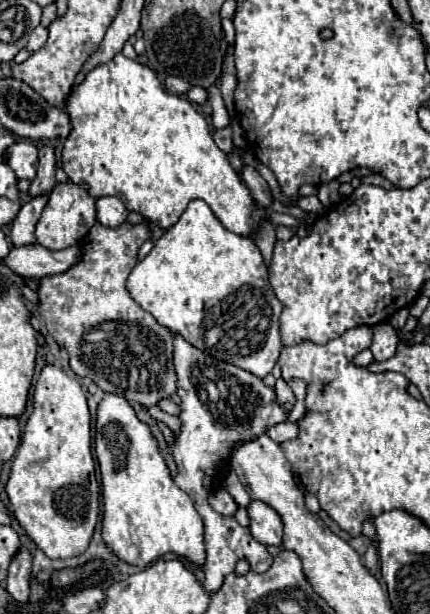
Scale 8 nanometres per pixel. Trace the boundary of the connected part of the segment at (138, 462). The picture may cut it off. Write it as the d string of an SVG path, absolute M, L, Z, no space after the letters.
M106 393L102 401L98 403L96 413L96 435L94 435L94 447L96 457L100 463L100 475L102 475L102 537L106 545L126 563L146 567L156 557L162 557L166 553L174 553L176 557L186 557L194 563L204 563L204 525L194 509L194 503L188 493L184 493L174 479L170 477L170 471L164 463L164 457L158 451L158 443L150 433L150 427L142 423L132 405L114 393Z

